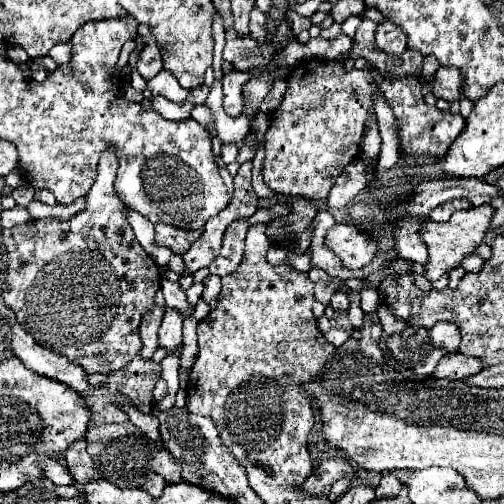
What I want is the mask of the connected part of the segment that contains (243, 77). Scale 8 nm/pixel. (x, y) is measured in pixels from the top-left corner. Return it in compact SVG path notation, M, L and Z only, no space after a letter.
M232 70L224 74L224 110L230 116L240 116L244 110L242 86L250 80L248 72Z

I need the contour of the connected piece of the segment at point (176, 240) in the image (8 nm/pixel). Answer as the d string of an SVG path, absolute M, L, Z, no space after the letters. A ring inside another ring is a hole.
M156 224L156 244L170 248L174 254L184 254L198 238L202 236L202 230L198 232L184 232L174 226Z

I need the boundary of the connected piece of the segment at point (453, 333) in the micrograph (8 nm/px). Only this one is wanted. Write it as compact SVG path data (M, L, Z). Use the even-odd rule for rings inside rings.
M438 322L434 328L428 330L428 338L430 338L430 344L434 348L440 348L440 350L446 350L446 352L456 352L458 346L460 346L460 334L458 334L458 328L448 322Z

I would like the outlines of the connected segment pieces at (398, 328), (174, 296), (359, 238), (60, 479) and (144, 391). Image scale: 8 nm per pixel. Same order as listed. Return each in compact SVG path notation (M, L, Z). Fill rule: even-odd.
M380 306L380 310L378 310L378 320L380 320L380 324L382 324L382 328L384 328L384 332L386 332L388 336L400 334L400 332L406 328L406 322L396 320L386 306Z
M166 278L162 280L162 292L166 298L166 306L168 308L178 308L178 312L182 312L182 318L192 316L194 308L186 298L186 292L180 288L178 282L168 282Z
M352 222L334 224L334 228L330 228L326 236L326 244L340 256L340 260L344 262L344 268L350 268L350 270L364 268L366 264L370 264L378 250L376 240Z
M46 458L46 460L40 462L40 468L42 468L42 474L48 480L52 480L54 484L74 484L68 470L66 470L66 460L64 458L62 460Z
M136 356L122 370L112 372L102 388L110 388L110 392L122 392L122 396L134 402L140 412L148 414L152 408L152 390L160 378L160 363Z

